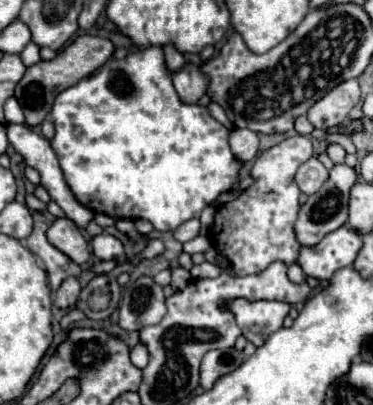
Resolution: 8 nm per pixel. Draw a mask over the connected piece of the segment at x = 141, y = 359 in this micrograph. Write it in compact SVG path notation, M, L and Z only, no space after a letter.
M138 344L132 352L130 352L130 356L132 356L132 362L134 362L134 366L136 368L146 368L146 364L148 364L148 350L146 350L146 346L144 344Z

